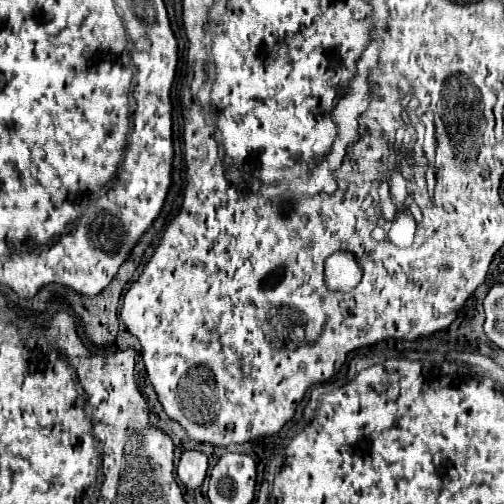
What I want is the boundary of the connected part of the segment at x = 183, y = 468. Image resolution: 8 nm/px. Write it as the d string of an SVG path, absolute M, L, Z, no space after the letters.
M187 450L183 452L177 468L179 480L189 488L189 490L199 490L203 486L207 474L207 456L203 452Z

